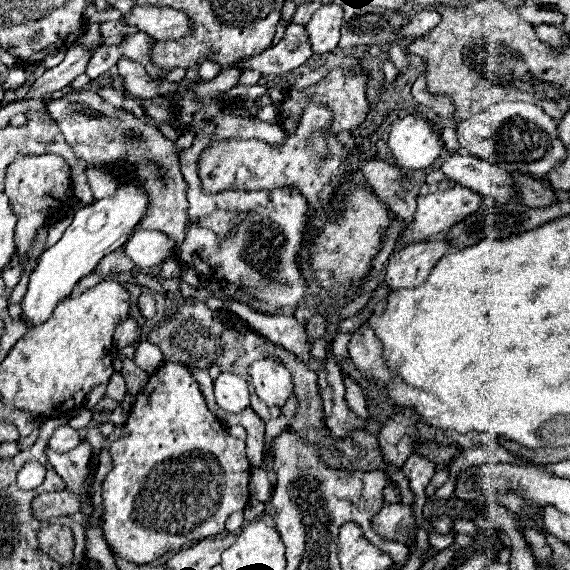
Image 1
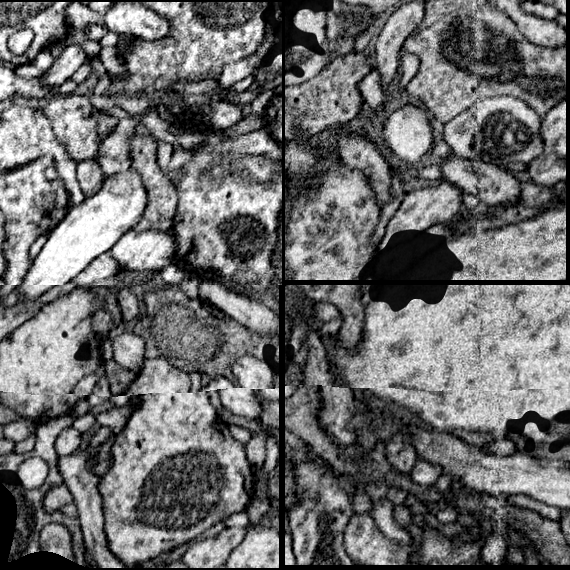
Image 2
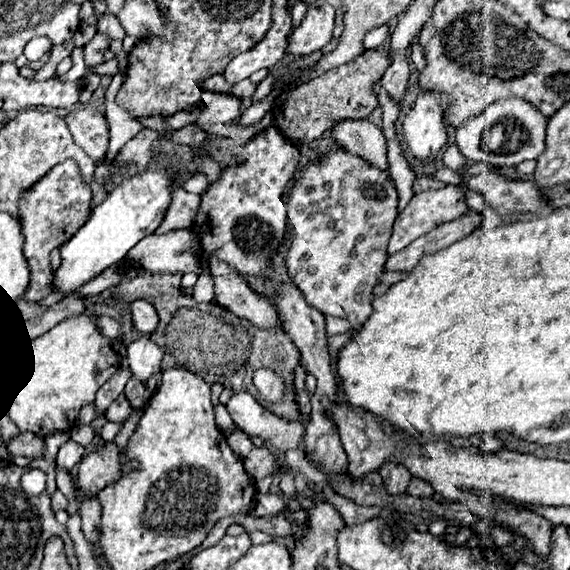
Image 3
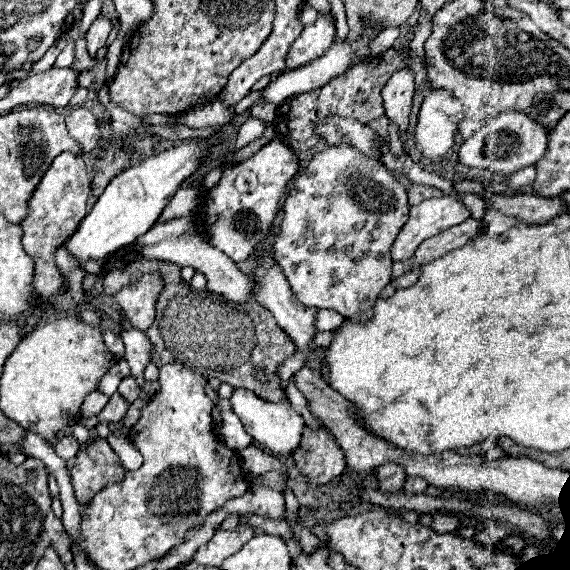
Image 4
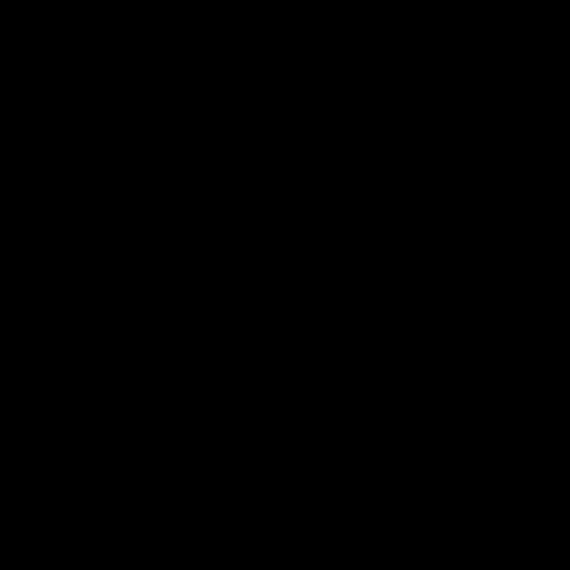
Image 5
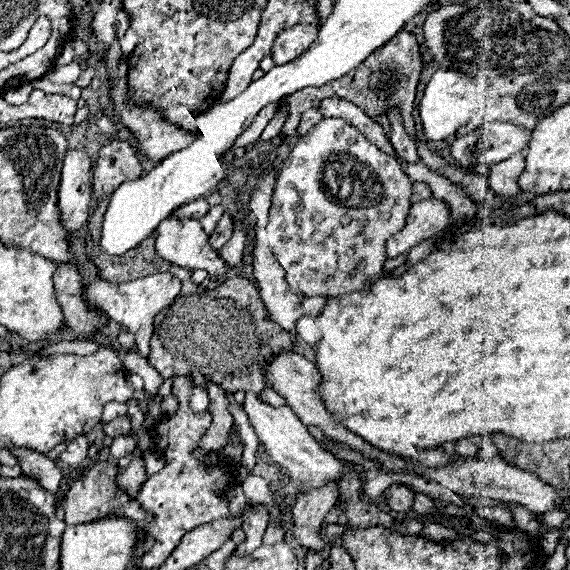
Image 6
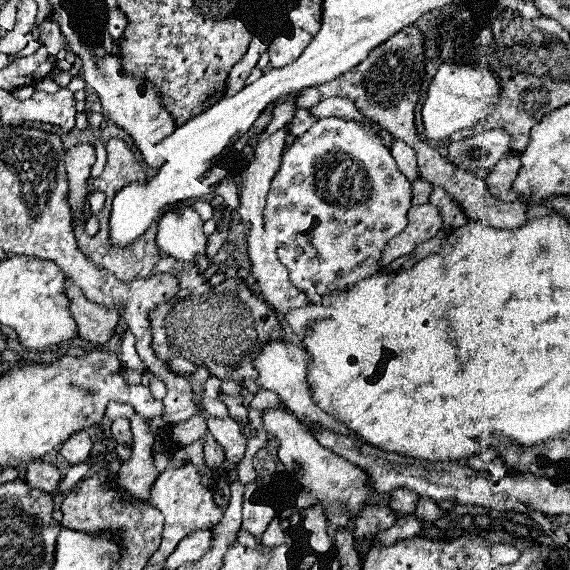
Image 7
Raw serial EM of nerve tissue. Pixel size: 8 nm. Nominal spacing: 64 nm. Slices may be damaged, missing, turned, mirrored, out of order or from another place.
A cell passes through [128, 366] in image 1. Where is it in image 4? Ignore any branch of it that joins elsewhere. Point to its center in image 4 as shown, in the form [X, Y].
[130, 390]

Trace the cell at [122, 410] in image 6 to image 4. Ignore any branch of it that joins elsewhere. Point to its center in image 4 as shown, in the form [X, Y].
[93, 405]

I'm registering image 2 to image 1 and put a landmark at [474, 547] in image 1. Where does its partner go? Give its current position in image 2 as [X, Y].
[483, 542]

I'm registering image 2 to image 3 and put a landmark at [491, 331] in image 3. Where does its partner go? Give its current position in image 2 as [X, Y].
[486, 332]

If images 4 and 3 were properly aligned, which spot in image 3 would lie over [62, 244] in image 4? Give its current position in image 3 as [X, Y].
[66, 250]

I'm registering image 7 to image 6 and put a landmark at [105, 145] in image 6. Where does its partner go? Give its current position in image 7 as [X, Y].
[107, 143]

